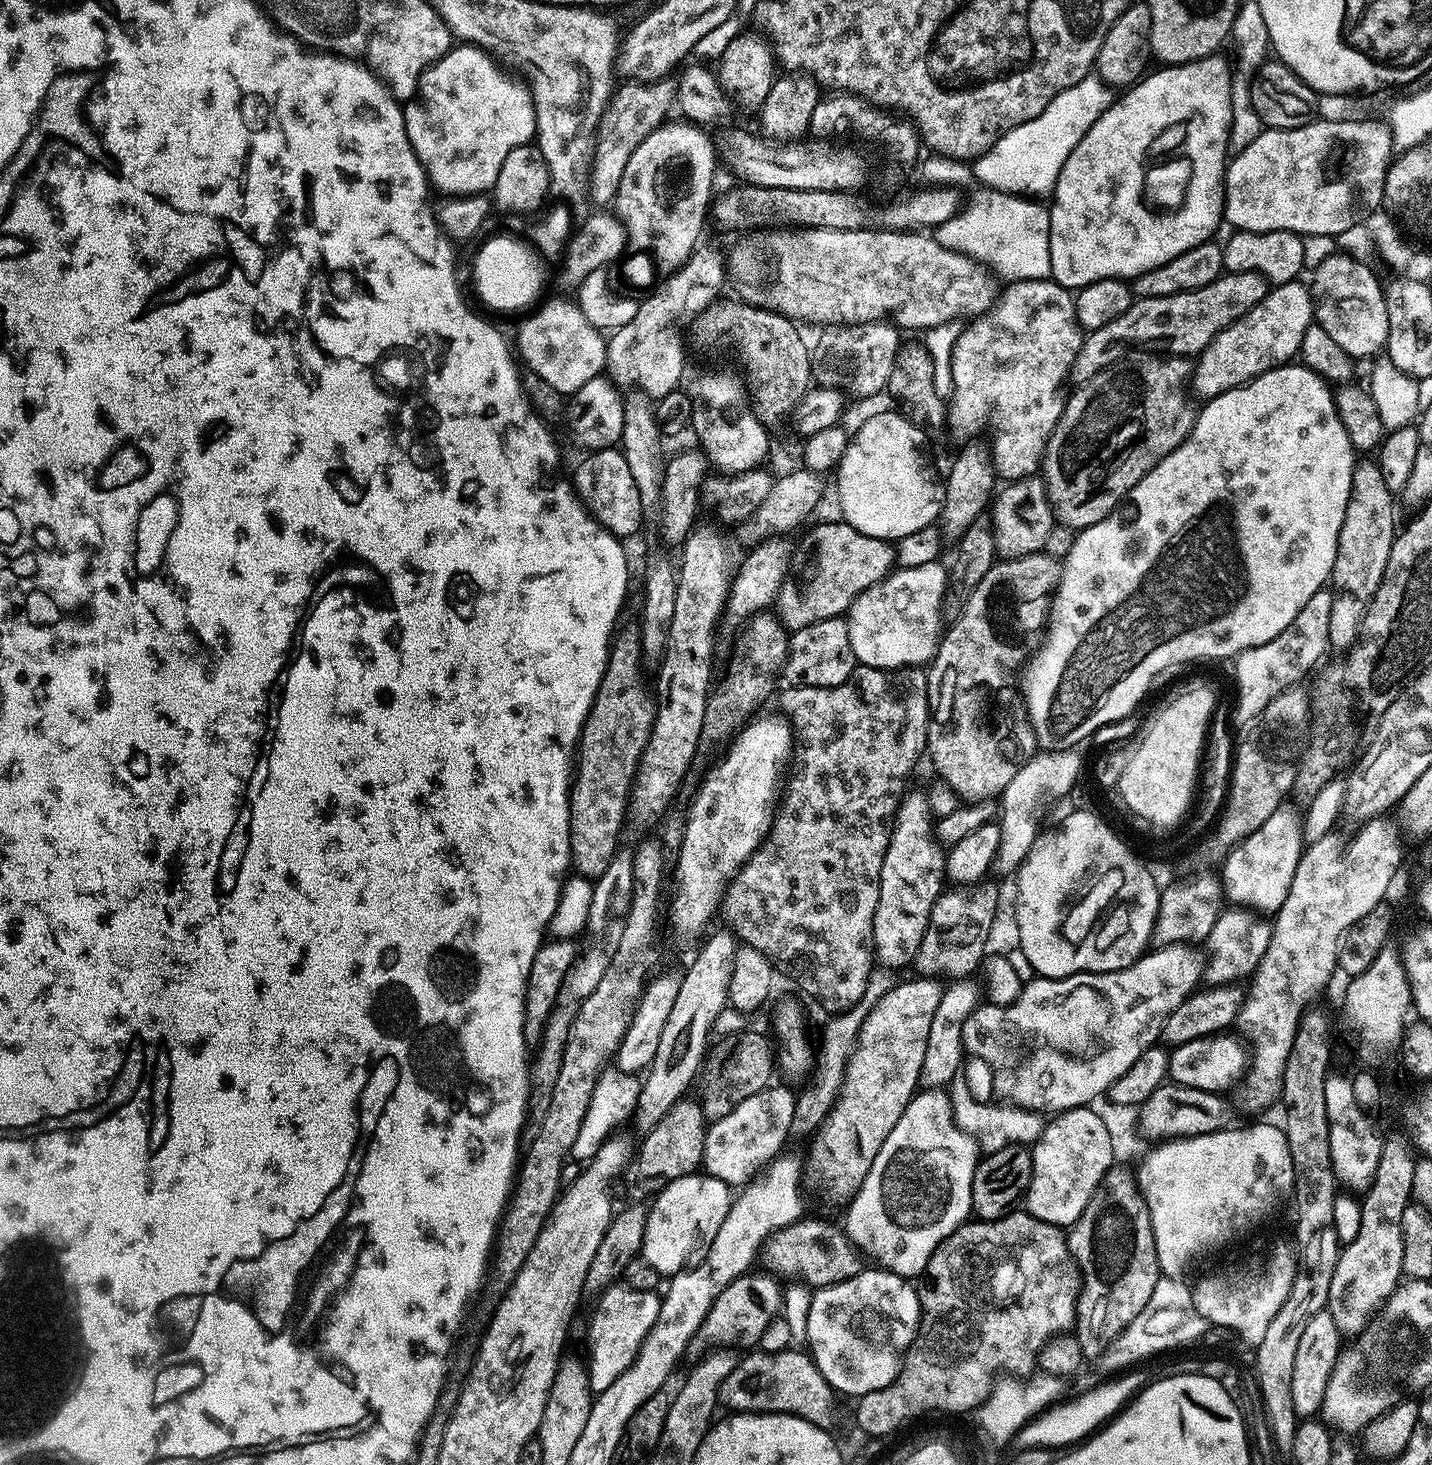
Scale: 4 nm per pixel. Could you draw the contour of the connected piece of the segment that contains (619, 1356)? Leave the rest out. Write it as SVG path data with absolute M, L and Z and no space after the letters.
M617 1282L606 1289L604 1295L595 1301L596 1313L588 1326L588 1356L586 1363L591 1378L593 1393L604 1392L614 1378L618 1378L632 1365L650 1326L658 1318L661 1297L656 1292L634 1290L623 1282Z

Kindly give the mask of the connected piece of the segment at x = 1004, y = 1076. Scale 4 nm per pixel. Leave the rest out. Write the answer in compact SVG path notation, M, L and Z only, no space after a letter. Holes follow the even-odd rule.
M1140 959L1132 963L1131 968L1122 968L1118 972L1080 972L1077 976L1067 976L1061 980L1046 980L1035 978L1025 983L1020 990L1020 996L1012 1004L1008 1005L1008 1016L1001 1018L1000 1027L993 1030L988 1026L980 1026L976 1030L976 1044L982 1050L990 1050L983 1056L984 1063L992 1067L992 1088L1000 1092L1001 1101L1015 1105L1018 1108L1029 1108L1031 1112L1041 1114L1057 1114L1069 1109L1088 1106L1092 1098L1109 1091L1112 1084L1118 1082L1123 1075L1130 1070L1131 1066L1142 1057L1144 1051L1153 1047L1160 1039L1160 1031L1170 1014L1174 1013L1174 1006L1168 1006L1168 992L1162 988L1164 978L1152 978L1152 964L1144 964ZM1024 1036L1024 1044L1016 1044ZM992 1037L997 1038L997 1047L992 1049Z

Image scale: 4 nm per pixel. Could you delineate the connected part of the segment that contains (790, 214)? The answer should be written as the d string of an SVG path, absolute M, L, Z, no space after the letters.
M744 184L732 188L715 197L710 205L711 223L716 223L724 232L743 233L745 230L793 230L801 228L833 228L834 230L858 230L859 228L875 228L877 230L934 230L942 222L949 220L962 207L962 196L955 192L952 186L924 186L921 192L916 192L905 204L888 204L880 208L872 216L872 208L855 191L835 192L834 190L794 190L793 188L756 188L753 184Z

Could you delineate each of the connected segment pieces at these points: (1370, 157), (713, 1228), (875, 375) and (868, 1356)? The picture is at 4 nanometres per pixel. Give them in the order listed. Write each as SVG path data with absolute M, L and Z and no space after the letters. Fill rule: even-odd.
M1313 119L1310 124L1303 124L1297 128L1270 128L1265 127L1246 146L1246 150L1235 153L1227 161L1224 170L1224 220L1232 223L1233 229L1242 232L1294 232L1301 237L1310 235L1328 235L1339 238L1342 230L1350 230L1350 226L1361 223L1367 212L1379 209L1384 203L1384 179L1388 173L1388 166L1394 159L1392 152L1392 132L1384 124L1376 120L1320 120Z
M693 1174L678 1178L655 1193L653 1204L648 1208L642 1259L664 1278L684 1271L693 1259L691 1256L707 1250L722 1222L726 1222L726 1214L734 1199L733 1193L728 1192L731 1192L730 1185L726 1182L707 1174Z
M891 322L875 324L830 324L823 329L820 341L814 344L812 353L812 379L819 387L837 388L845 397L868 400L885 391L890 382L890 374L896 369L896 356L902 345L901 329Z
M868 1266L859 1272L854 1278L846 1282L832 1284L828 1288L817 1288L812 1293L812 1299L807 1301L808 1317L804 1320L804 1332L808 1335L807 1351L812 1361L818 1366L822 1378L833 1390L833 1393L851 1398L859 1398L870 1394L874 1390L882 1390L894 1382L898 1375L900 1364L894 1364L894 1358L886 1352L880 1352L880 1348L872 1348L872 1342L866 1340L854 1340L850 1320L852 1316L862 1310L862 1300L868 1302L888 1296L894 1298L888 1304L908 1304L912 1308L912 1322L914 1318L921 1318L920 1294L915 1287L911 1288L909 1281L903 1276L893 1272L885 1272L879 1266ZM896 1296L902 1296L896 1300Z

